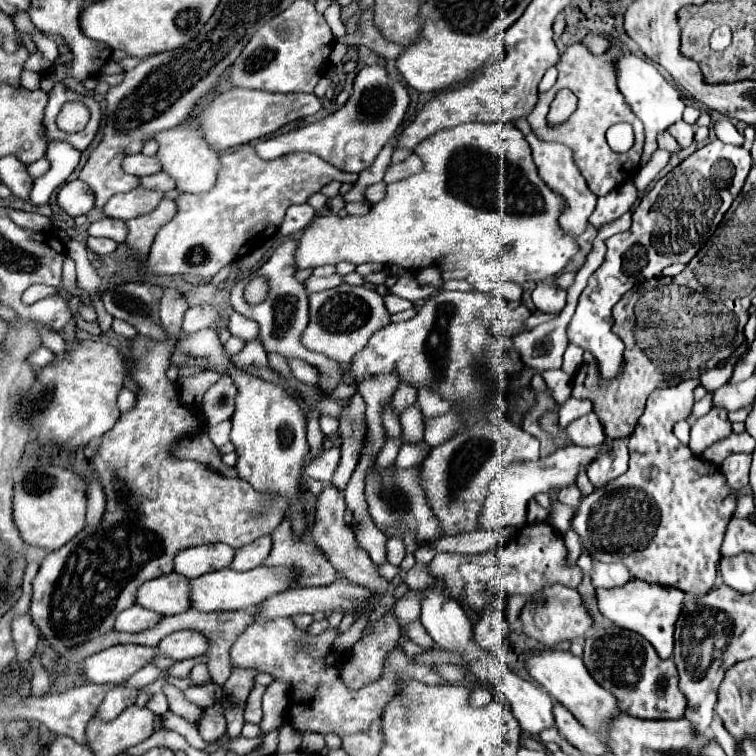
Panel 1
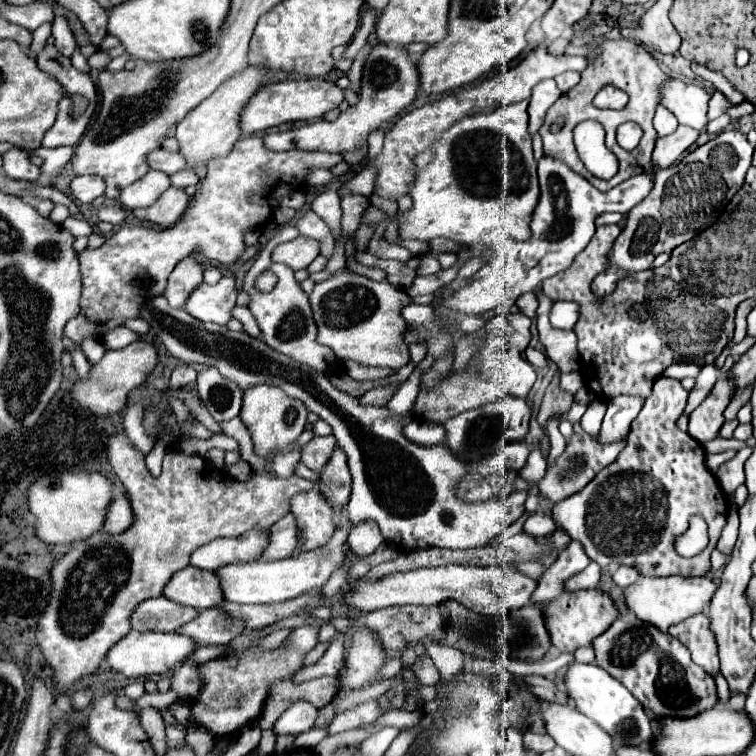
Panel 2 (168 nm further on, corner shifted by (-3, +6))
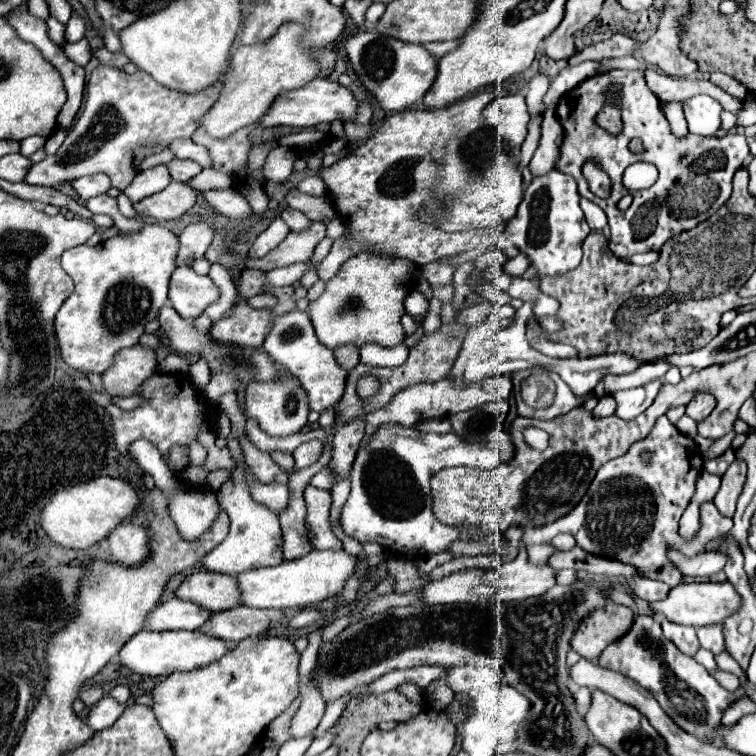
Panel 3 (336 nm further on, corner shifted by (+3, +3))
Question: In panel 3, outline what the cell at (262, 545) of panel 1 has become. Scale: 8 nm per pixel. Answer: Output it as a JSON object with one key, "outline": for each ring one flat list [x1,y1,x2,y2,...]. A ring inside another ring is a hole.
{"outline":[[330,408,328,412,320,414,320,426,328,432,328,438,324,442,324,452,320,456,320,460,316,464,312,464,310,468,304,470,296,470,290,476,290,504,288,508,280,514,280,524,282,524,282,534,284,534,284,558,286,560,294,560,300,558,308,552,312,552,312,544,308,538,308,530,304,526,304,518,306,518,306,504,302,498,302,492,306,488,306,484,310,482,310,478,320,472,322,468,328,466,330,458,332,458,332,426,334,426,334,408]]}

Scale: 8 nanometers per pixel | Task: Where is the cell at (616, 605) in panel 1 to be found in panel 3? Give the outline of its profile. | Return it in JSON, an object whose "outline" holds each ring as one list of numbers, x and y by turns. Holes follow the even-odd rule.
{"outline":[[692,582,692,584,674,586,668,598,654,602,652,608,656,614,662,614,666,620,700,628,700,626,710,626,710,624,722,624,732,612,740,608,740,602,742,602,740,594,728,582,702,582,702,584]]}

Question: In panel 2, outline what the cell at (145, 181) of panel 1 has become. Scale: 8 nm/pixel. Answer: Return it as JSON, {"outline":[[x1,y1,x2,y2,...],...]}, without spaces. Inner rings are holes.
{"outline":[[182,169,174,175,170,175,170,181,172,181,174,187,188,187,188,185,196,185,200,179,194,173,194,169]]}

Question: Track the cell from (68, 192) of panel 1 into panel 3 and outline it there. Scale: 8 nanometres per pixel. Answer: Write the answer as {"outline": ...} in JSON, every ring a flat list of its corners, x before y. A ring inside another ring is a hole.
{"outline":[[92,174,92,176,84,176,84,178,76,180,76,182,72,182,72,186,80,194,82,200,88,200,92,196,108,192,110,180,108,180,106,174]]}

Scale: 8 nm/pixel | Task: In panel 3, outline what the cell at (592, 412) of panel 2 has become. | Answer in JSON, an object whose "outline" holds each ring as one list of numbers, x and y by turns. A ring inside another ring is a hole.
{"outline":[[610,394,602,396,602,398,598,400,598,406,594,408,596,416,610,416,610,414,614,414,614,410,616,410,616,400,614,400]]}

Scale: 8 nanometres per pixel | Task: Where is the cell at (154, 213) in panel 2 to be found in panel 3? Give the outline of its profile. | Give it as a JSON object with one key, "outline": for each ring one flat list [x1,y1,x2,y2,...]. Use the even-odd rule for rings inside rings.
{"outline":[[170,182,162,192,156,192,134,204,140,216,154,220,172,220,186,214,196,204,196,190,184,182]]}

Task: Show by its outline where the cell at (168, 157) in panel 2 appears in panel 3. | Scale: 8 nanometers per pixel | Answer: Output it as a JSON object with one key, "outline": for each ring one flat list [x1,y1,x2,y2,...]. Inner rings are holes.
{"outline":[[176,158,176,160,172,160,168,164,168,170,170,170,172,180,188,182,190,178,194,178,196,174,202,172,202,166,196,164,196,162,192,162,192,160,180,160,180,158]]}

